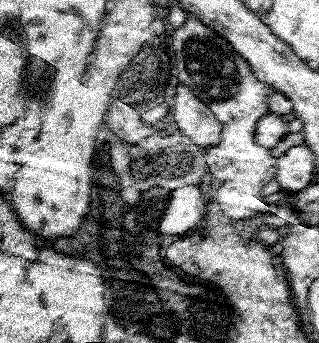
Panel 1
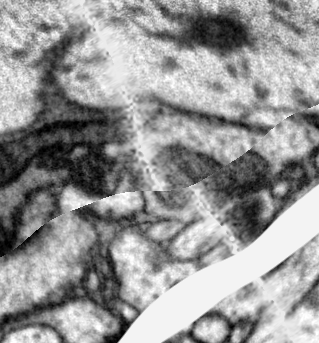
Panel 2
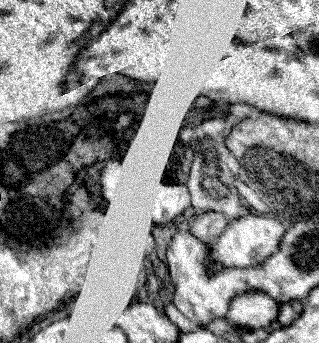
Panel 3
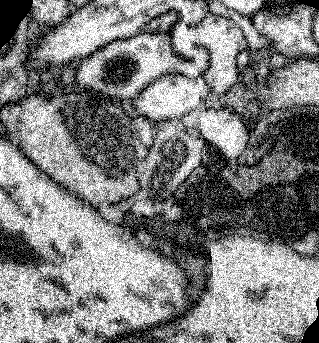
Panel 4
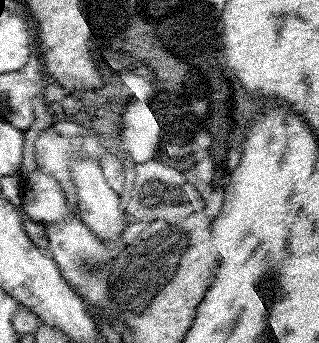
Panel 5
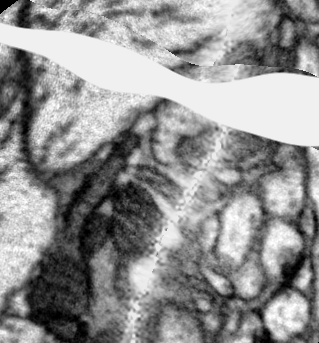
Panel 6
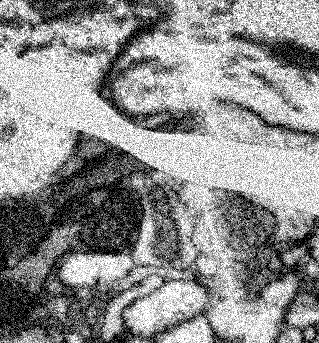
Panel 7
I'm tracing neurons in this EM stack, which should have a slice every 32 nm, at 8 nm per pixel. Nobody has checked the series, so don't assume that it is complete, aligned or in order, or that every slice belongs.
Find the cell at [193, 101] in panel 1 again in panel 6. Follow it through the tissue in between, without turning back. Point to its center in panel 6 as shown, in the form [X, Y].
[242, 218]

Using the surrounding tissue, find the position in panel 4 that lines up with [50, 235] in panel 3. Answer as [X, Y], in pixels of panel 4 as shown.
[302, 116]

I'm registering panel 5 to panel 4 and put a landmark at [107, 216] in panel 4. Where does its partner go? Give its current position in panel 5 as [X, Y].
[218, 204]

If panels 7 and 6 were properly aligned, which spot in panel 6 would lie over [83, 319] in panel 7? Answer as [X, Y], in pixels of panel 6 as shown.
[192, 290]

